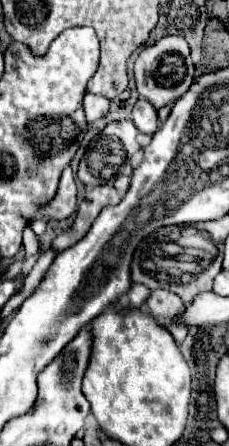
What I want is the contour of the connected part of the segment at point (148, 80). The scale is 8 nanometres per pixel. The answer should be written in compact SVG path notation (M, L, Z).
M168 35L168 37L160 39L156 45L146 47L136 59L134 75L136 75L138 93L144 99L148 99L156 109L162 109L164 105L180 99L182 93L186 93L194 81L194 65L190 59L190 47L188 47L186 39L182 39L178 35Z

